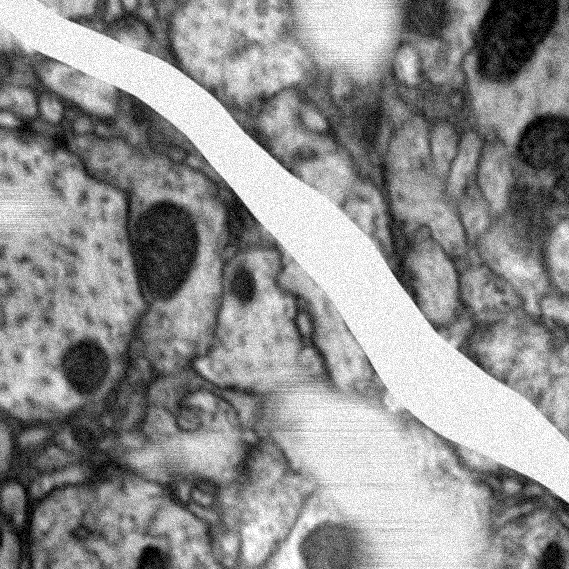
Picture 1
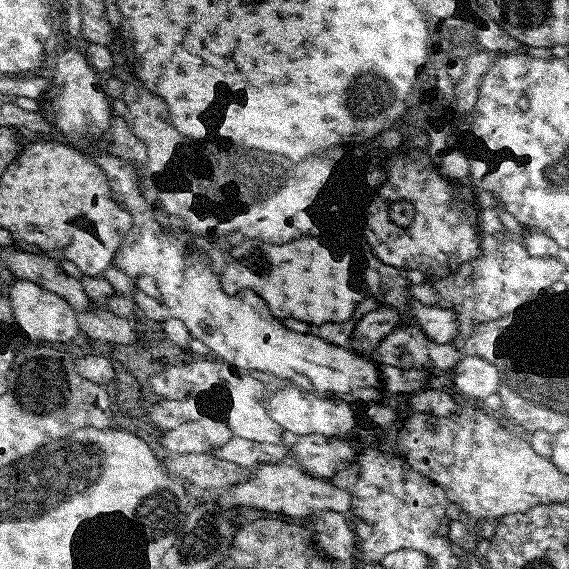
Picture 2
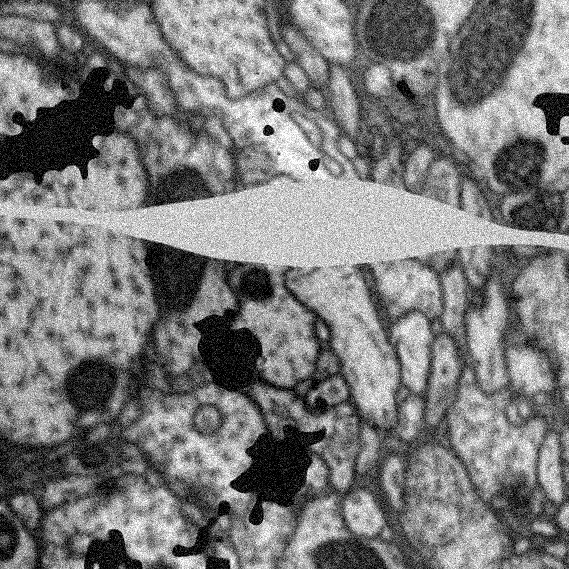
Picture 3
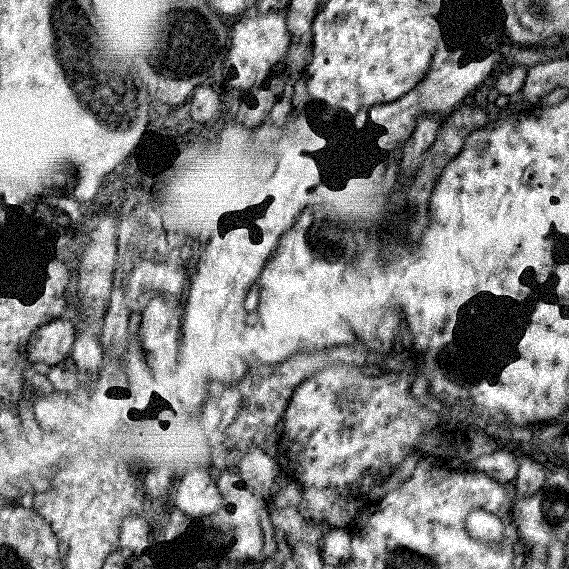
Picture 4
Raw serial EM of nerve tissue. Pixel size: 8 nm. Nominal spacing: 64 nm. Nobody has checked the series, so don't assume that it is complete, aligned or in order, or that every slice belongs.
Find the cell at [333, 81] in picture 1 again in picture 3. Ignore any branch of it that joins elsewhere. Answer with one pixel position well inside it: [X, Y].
[315, 99]

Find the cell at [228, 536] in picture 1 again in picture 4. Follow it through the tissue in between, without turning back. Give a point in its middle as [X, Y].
[337, 550]

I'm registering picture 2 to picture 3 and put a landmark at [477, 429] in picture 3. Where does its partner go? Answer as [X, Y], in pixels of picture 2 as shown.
[387, 485]

